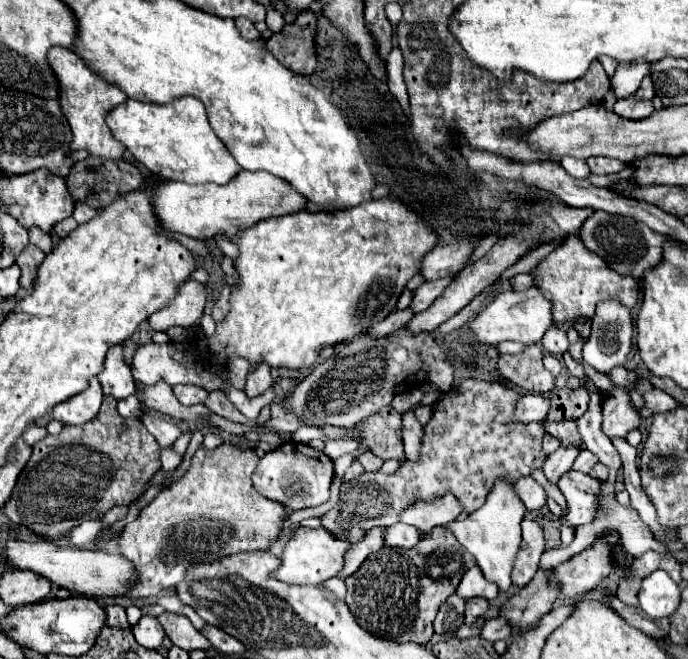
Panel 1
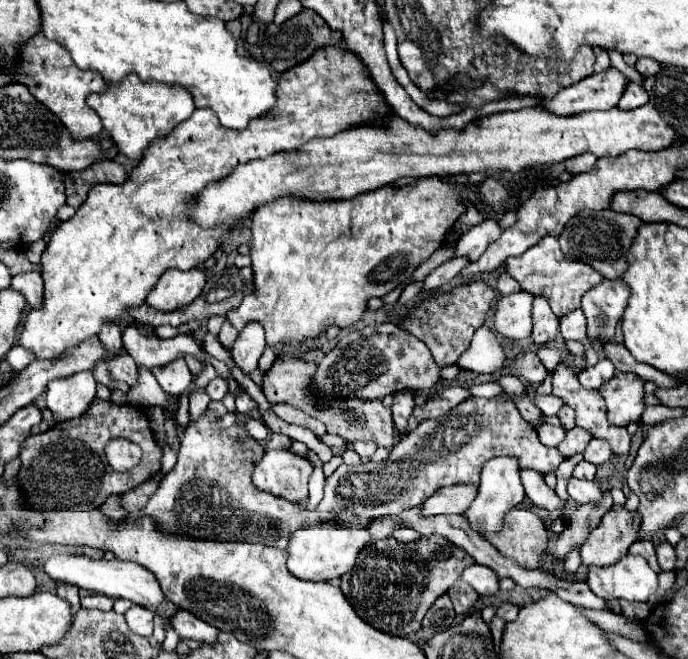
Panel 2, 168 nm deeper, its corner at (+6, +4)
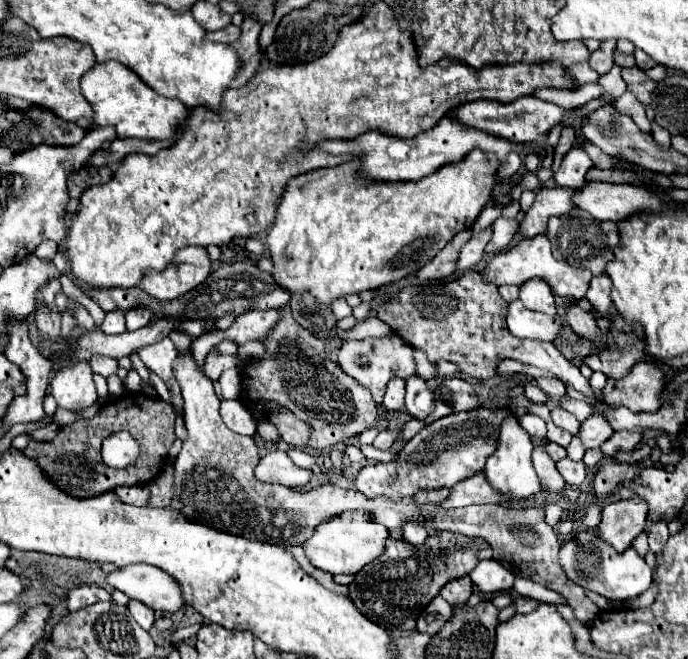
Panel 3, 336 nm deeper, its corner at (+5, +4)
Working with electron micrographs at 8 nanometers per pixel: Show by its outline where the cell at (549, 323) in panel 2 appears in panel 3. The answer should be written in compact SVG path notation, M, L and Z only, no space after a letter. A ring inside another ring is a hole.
M529 280L529 284L523 284L521 292L519 292L519 300L529 310L537 310L537 312L543 312L547 316L557 314L555 296L543 280Z

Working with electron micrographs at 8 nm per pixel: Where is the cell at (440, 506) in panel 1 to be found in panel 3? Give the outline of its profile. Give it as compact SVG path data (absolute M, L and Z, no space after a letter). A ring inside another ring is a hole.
M477 472L477 476L471 476L467 480L461 480L451 488L451 494L443 500L443 508L463 508L471 504L501 504L503 500L489 488L485 480L485 472Z

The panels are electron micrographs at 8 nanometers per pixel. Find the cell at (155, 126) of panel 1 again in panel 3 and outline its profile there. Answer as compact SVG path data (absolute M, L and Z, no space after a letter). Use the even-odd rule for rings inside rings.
M117 62L93 66L81 78L81 92L95 112L95 122L99 126L113 126L117 130L117 138L171 140L189 116L189 108L185 108L181 100L153 92L153 88L149 88L133 70Z

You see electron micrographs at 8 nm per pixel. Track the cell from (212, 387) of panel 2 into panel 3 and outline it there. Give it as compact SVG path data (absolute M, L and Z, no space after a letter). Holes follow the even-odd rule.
M209 352L207 360L205 360L205 374L217 382L221 372L227 370L227 368L233 368L237 364L237 358L235 356L229 356L229 354L215 354L215 352Z

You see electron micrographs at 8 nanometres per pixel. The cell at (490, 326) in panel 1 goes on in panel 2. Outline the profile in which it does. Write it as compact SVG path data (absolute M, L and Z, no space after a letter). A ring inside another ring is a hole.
M516 292L500 298L494 312L496 334L508 340L526 340L532 334L532 314L530 314L532 294Z

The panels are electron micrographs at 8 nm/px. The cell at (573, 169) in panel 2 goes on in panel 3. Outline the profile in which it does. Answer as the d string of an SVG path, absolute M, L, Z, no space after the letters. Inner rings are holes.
M573 148L573 152L565 154L561 168L555 172L555 180L559 186L581 188L581 184L585 184L585 174L589 172L589 168L593 168L593 162L587 152Z

